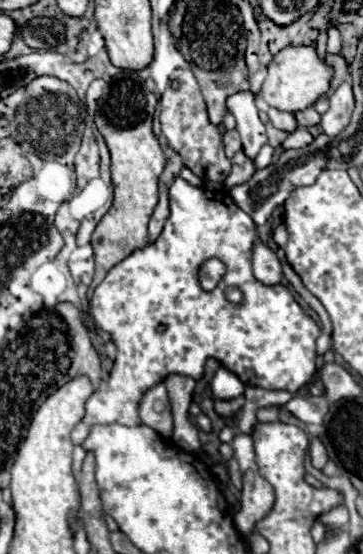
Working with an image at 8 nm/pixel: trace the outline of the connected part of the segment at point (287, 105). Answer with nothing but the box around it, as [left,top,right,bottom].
[261,45,333,111]

